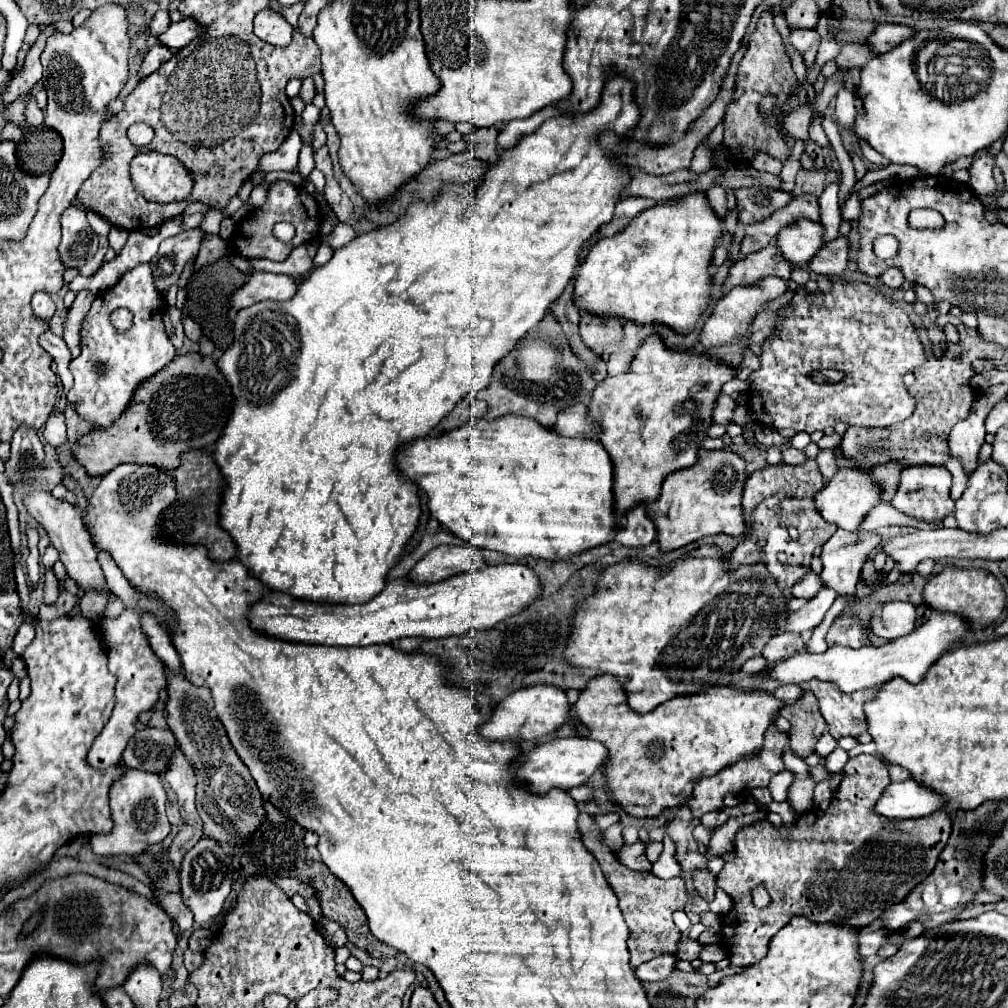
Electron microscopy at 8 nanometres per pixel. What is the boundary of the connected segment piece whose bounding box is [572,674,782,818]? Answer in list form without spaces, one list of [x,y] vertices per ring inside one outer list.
[[[596,676],[572,706],[572,722],[578,736],[588,736],[608,748],[606,794],[636,818],[658,816],[666,808],[686,804],[696,782],[742,758],[756,756],[772,716],[782,706],[768,692],[744,692],[726,686],[698,696],[676,696],[648,714],[638,714],[628,708],[624,696],[614,676]]]

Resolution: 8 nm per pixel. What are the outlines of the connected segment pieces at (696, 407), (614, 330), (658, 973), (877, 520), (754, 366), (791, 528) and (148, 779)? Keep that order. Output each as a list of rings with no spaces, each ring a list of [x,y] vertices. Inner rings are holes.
[[[650,336],[644,346],[636,350],[628,372],[608,376],[594,388],[588,404],[588,420],[598,428],[598,440],[606,446],[606,452],[614,462],[616,516],[624,516],[638,504],[654,502],[660,496],[660,486],[668,474],[696,464],[698,450],[702,448],[700,442],[706,438],[706,430],[712,424],[714,402],[722,392],[722,384],[730,378],[734,378],[730,366],[712,362],[706,354],[666,350],[658,336]]]
[[[582,312],[580,316],[580,338],[594,352],[604,350],[612,342],[620,342],[622,334],[622,322],[616,322],[616,318],[602,320],[588,312]]]
[[[664,954],[664,956],[658,956],[654,960],[648,960],[644,964],[640,964],[636,970],[634,970],[634,976],[640,980],[640,982],[656,982],[656,980],[664,980],[668,978],[670,974],[670,954]]]
[[[878,504],[876,508],[872,508],[866,514],[864,522],[856,528],[856,532],[864,532],[864,530],[872,532],[872,530],[878,530],[878,528],[884,528],[884,526],[900,526],[900,528],[912,526],[912,528],[918,528],[920,530],[930,530],[942,528],[943,523],[928,523],[916,518],[908,518],[904,514],[898,514],[894,510],[894,506],[890,506],[890,504]]]
[[[748,348],[746,350],[746,352],[744,353],[744,358],[741,363],[740,374],[738,374],[738,376],[736,376],[736,378],[738,378],[738,380],[742,380],[742,382],[744,382],[744,380],[746,380],[746,378],[748,378],[748,376],[754,370],[757,370],[759,367],[760,367],[759,357],[757,355],[755,355],[750,348]]]
[[[806,460],[796,466],[766,466],[754,472],[746,480],[742,494],[746,534],[744,540],[724,556],[728,570],[734,572],[742,564],[760,562],[768,568],[770,576],[776,578],[778,586],[782,586],[784,592],[790,592],[798,578],[810,572],[814,550],[822,547],[837,530],[837,526],[824,522],[824,518],[814,510],[812,494],[822,490],[822,486],[824,478],[818,472],[814,460]],[[760,540],[764,540],[764,546],[758,544]]]
[[[124,768],[122,776],[110,788],[110,810],[114,820],[114,830],[110,834],[100,834],[90,838],[90,846],[98,856],[136,856],[150,844],[162,842],[170,832],[170,822],[166,818],[166,792],[162,788],[158,774],[148,774],[134,768]]]

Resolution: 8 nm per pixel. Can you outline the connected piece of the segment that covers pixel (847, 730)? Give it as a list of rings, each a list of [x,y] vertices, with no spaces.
[[[812,680],[808,682],[810,690],[820,702],[820,710],[824,720],[828,722],[830,734],[838,740],[842,736],[858,736],[866,730],[866,720],[864,720],[864,702],[872,700],[874,694],[878,692],[876,688],[870,690],[860,690],[854,694],[842,694],[836,690],[834,684],[830,682],[820,682]]]

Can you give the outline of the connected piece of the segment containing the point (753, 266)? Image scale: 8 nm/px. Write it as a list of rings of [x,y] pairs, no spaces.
[[[768,244],[760,252],[748,254],[730,266],[730,272],[722,284],[722,294],[728,294],[736,286],[752,286],[766,276],[778,276],[790,280],[792,266],[778,254],[774,244]]]

